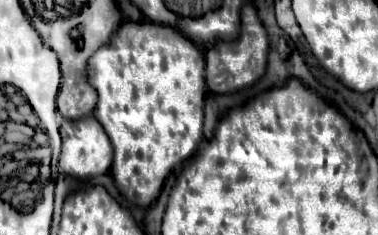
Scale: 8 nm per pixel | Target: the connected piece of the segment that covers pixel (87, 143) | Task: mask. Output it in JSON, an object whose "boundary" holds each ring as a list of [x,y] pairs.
{"boundary":[[[81,117],[75,121],[63,119],[61,139],[63,139],[63,149],[57,165],[59,173],[85,179],[85,177],[95,177],[109,171],[113,161],[113,147],[109,145],[109,137],[105,137],[105,131],[101,129],[101,123],[95,117]]]}

